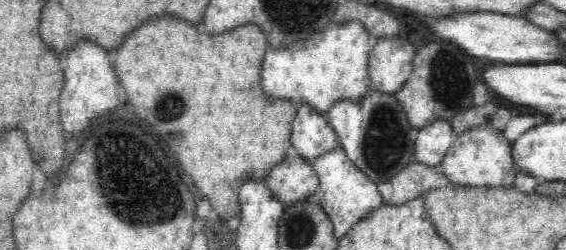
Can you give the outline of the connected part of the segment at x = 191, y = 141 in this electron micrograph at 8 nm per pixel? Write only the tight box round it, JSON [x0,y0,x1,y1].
[112,16,297,222]

